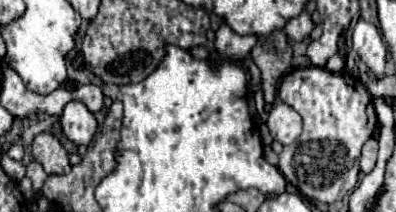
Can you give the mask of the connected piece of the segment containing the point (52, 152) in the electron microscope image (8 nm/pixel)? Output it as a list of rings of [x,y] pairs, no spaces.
[[[38,134],[32,142],[32,156],[38,164],[42,164],[46,174],[68,174],[70,172],[70,162],[68,154],[54,138],[52,134]]]

